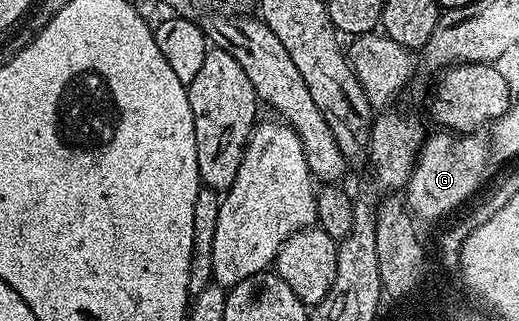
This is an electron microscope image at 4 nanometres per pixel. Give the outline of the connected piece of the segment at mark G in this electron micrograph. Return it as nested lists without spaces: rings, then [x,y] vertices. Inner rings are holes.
[[[436,131],[420,147],[420,156],[406,186],[406,205],[417,218],[444,217],[452,213],[484,181],[484,168],[490,165],[489,142],[480,135],[453,135]]]

